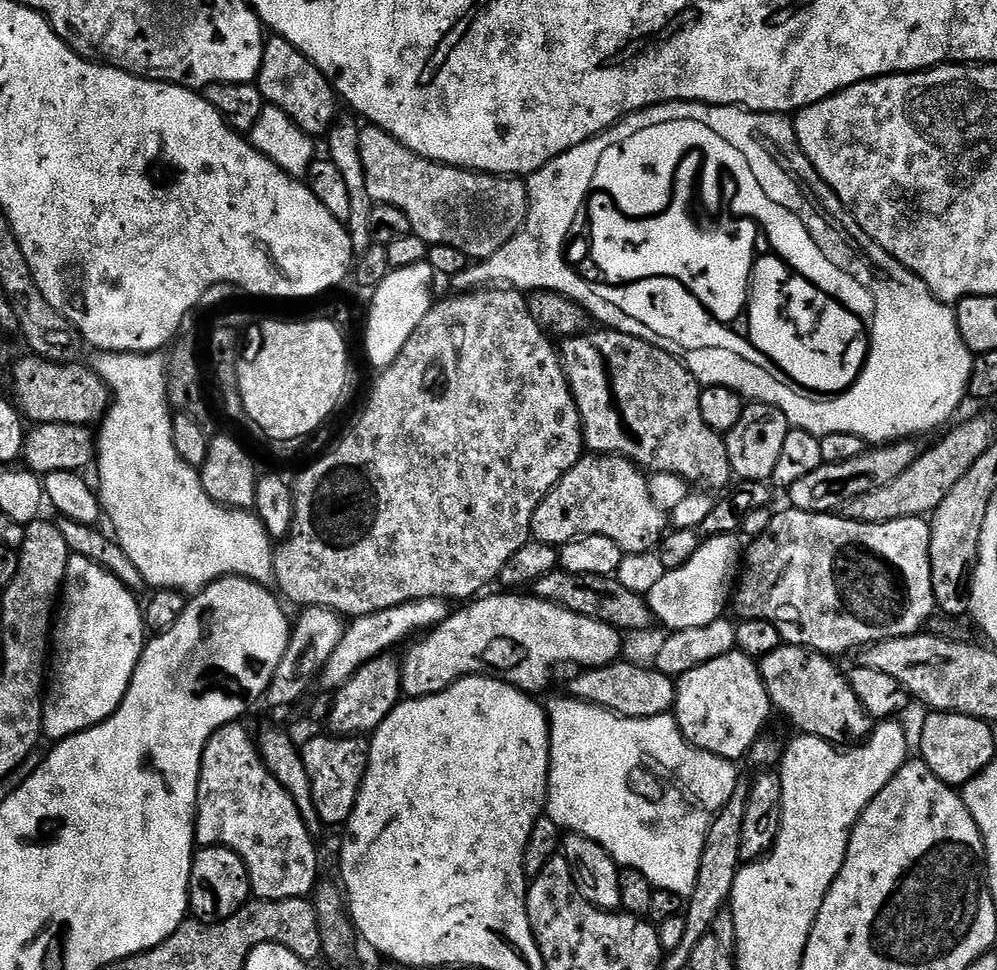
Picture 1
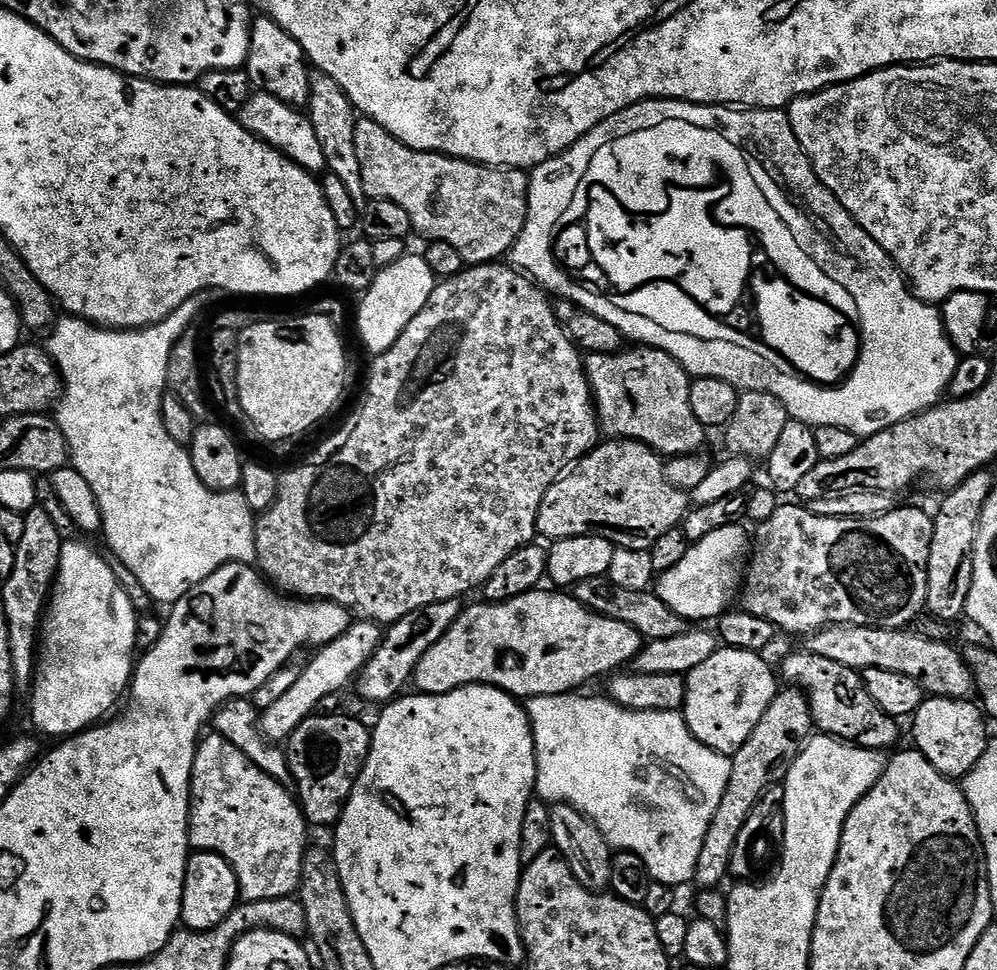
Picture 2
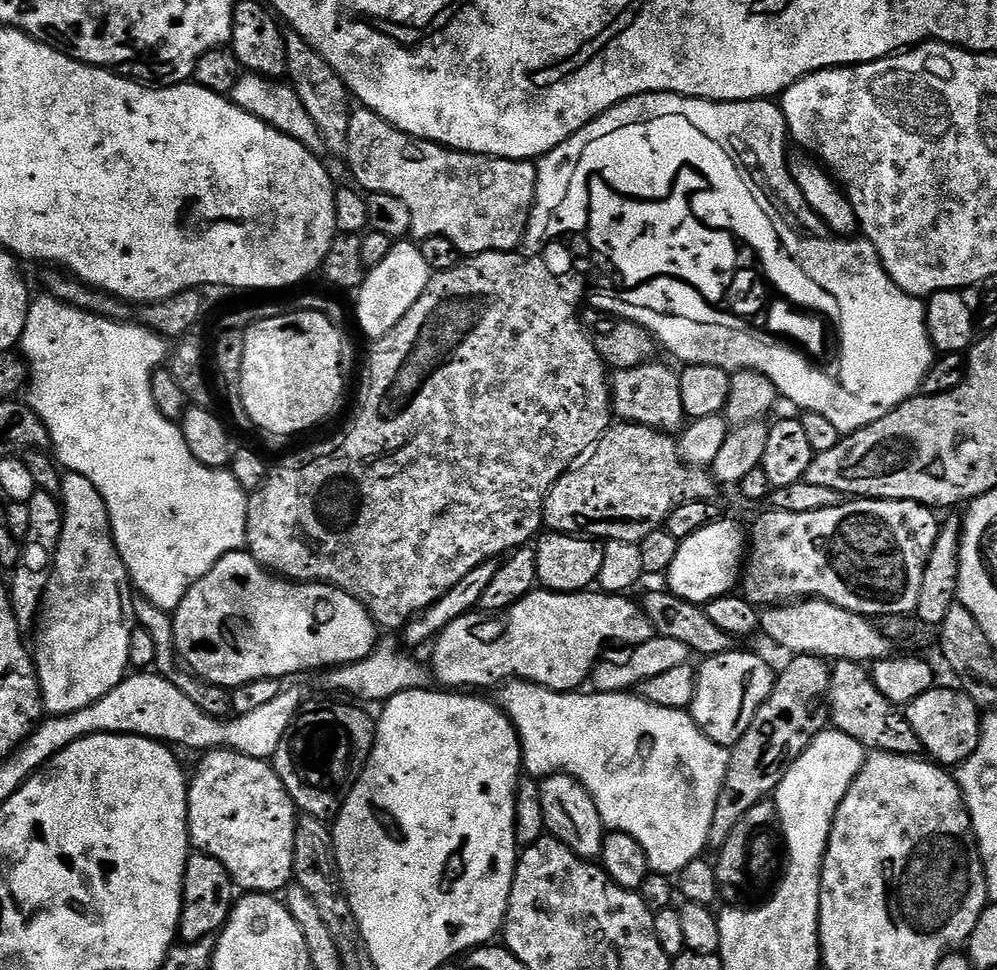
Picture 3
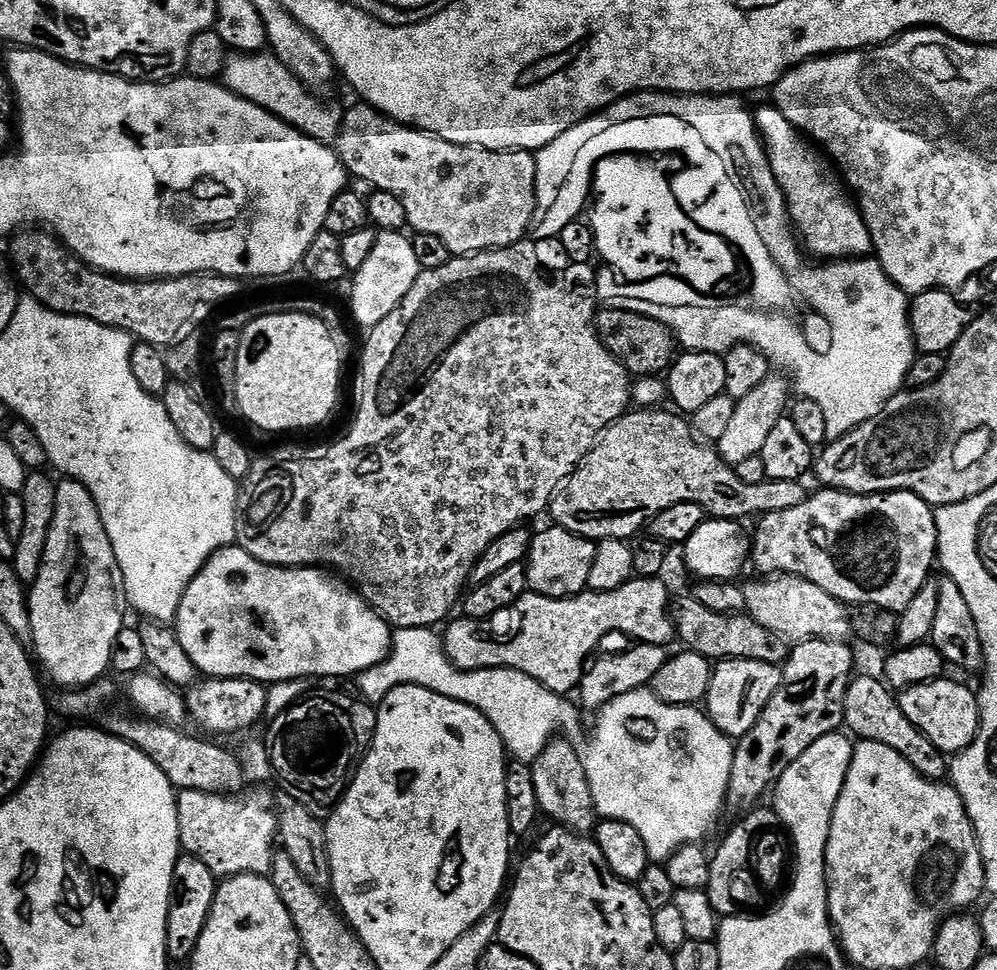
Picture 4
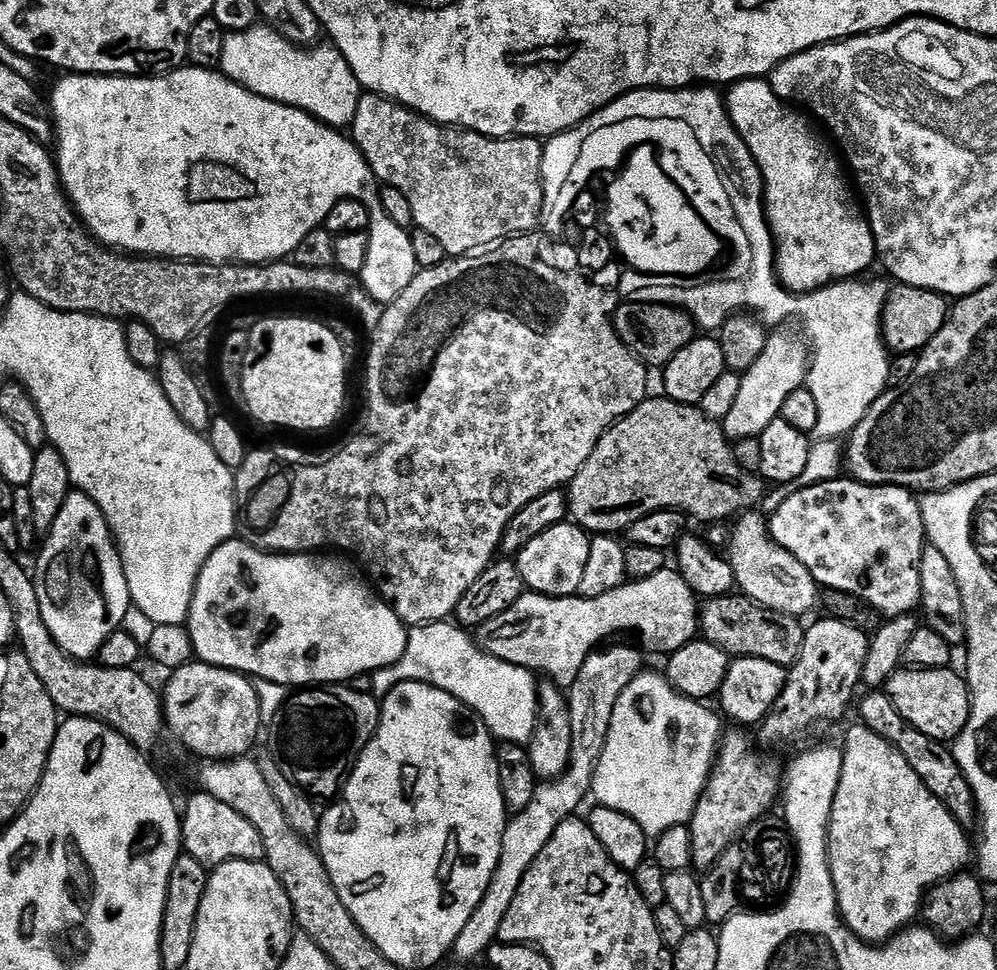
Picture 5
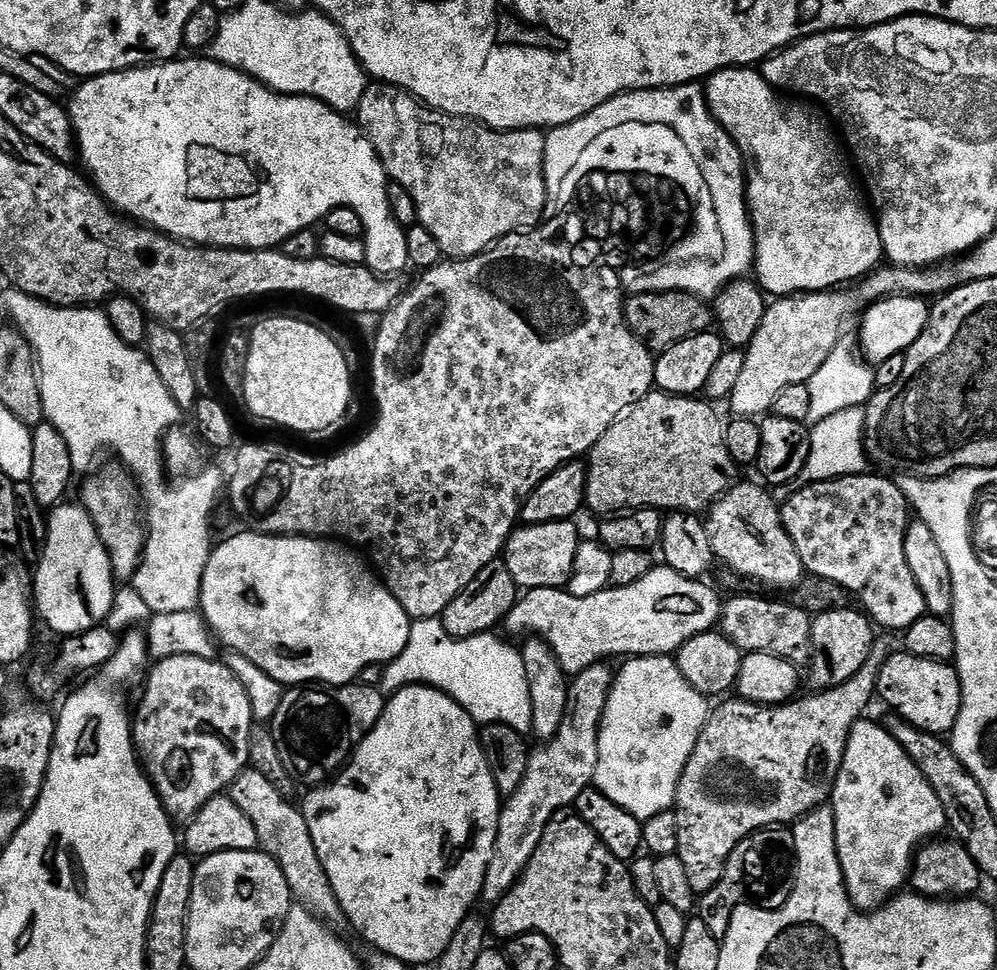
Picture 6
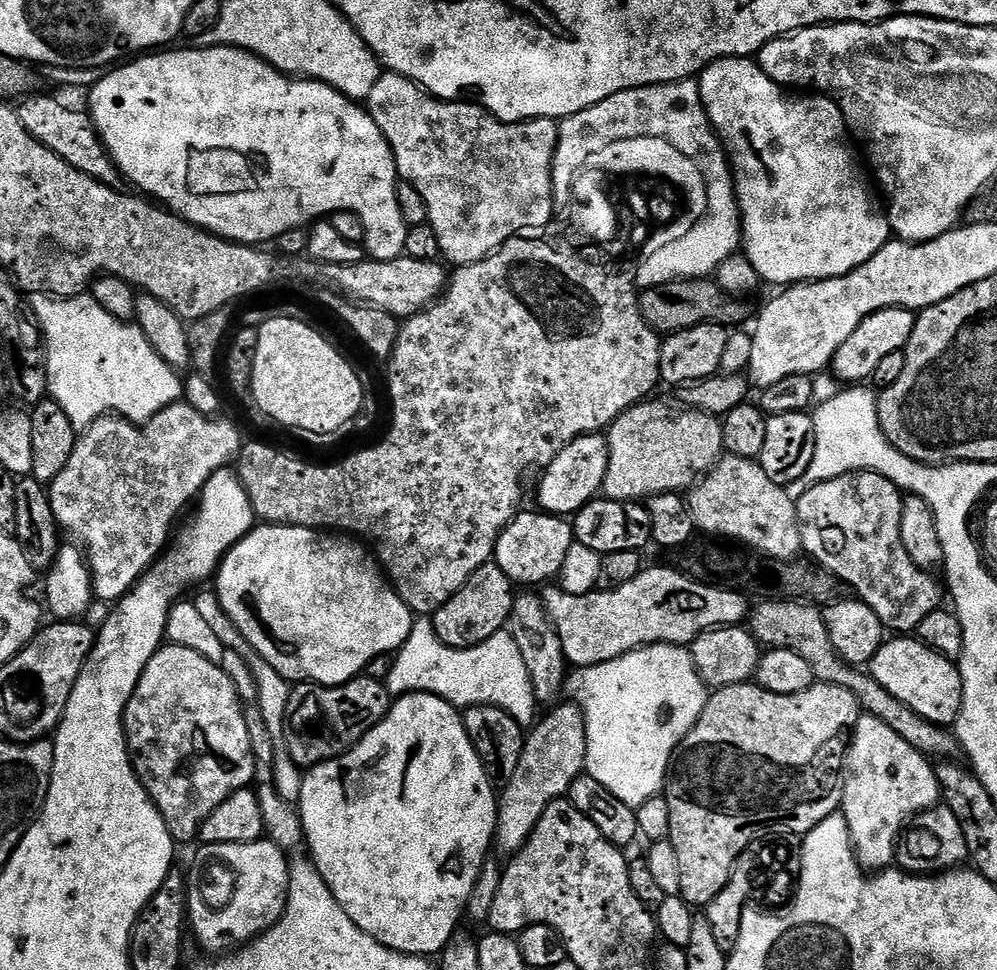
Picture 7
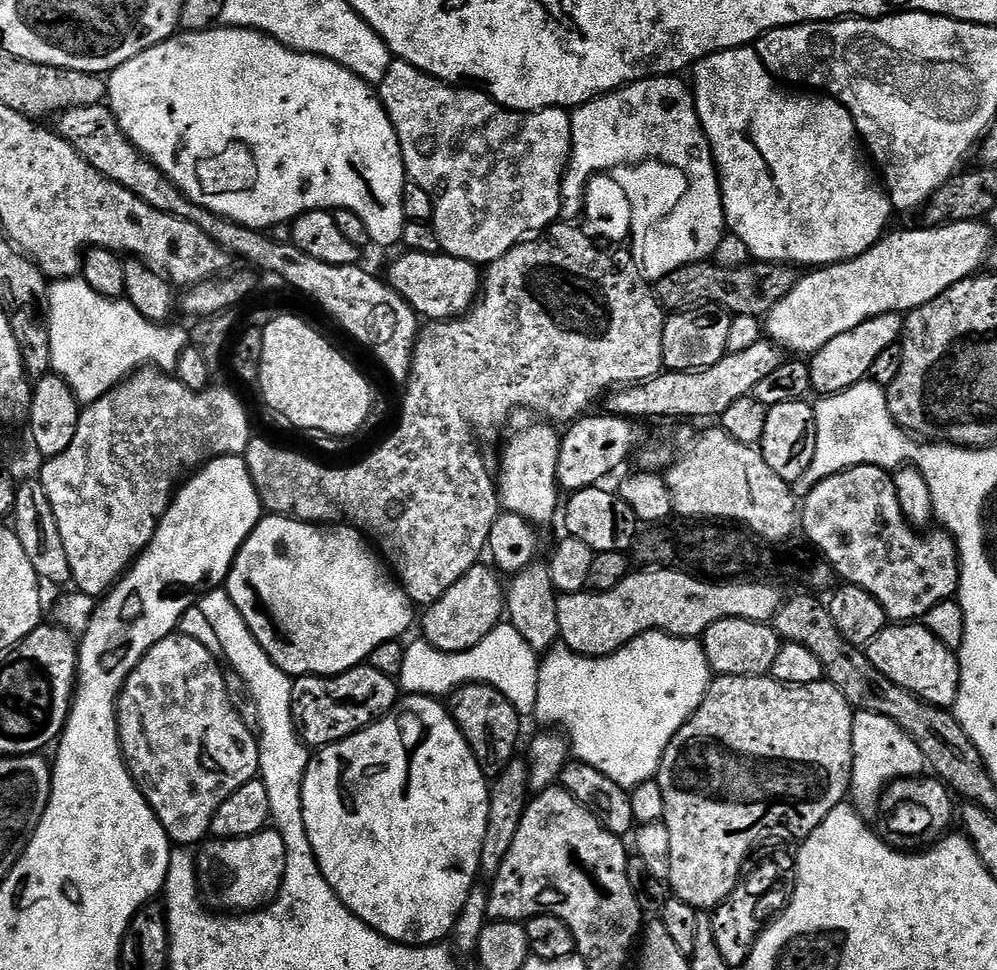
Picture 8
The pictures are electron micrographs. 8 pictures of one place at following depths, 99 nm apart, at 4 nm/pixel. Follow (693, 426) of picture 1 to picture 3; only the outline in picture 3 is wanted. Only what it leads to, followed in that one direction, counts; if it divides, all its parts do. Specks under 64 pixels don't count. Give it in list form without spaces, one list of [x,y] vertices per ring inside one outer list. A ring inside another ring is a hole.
[[[660,363],[619,369],[610,380],[612,411],[621,421],[629,424],[641,424],[647,428],[656,428],[659,432],[676,434],[686,424],[680,372]]]

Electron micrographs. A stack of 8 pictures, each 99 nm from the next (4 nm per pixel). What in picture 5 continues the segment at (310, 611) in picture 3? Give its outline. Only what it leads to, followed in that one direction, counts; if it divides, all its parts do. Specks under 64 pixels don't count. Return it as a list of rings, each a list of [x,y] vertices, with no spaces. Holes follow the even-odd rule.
[[[233,538],[218,546],[210,554],[197,578],[196,588],[193,590],[192,607],[189,610],[186,623],[195,655],[205,664],[228,668],[232,672],[243,672],[245,676],[255,678],[257,681],[273,680],[276,684],[300,684],[296,686],[344,684],[350,682],[356,676],[371,674],[378,668],[388,668],[394,662],[398,662],[406,650],[409,629],[400,621],[398,614],[394,614],[392,607],[381,600],[379,595],[373,591],[369,581],[359,571],[356,573],[350,565],[343,564],[342,561],[335,560],[332,556],[335,555],[261,552],[259,548],[245,544],[239,538]]]

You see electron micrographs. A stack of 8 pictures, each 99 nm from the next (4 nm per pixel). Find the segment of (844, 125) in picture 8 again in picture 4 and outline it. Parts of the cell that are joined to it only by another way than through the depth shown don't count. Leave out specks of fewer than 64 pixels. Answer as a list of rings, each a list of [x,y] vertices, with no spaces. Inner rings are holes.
[[[774,106],[757,107],[754,115],[764,147],[768,149],[768,160],[772,164],[774,178],[784,192],[788,214],[803,247],[805,244],[814,255],[821,256],[816,258],[824,262],[867,257],[873,251],[870,230],[859,207],[850,199],[849,189],[833,161],[817,151],[811,139],[797,132],[790,118],[782,114],[782,110]]]

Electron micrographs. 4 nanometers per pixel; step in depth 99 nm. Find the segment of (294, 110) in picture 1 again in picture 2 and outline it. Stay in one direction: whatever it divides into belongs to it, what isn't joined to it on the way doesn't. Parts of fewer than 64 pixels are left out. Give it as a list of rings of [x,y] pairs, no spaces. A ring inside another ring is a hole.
[[[260,14],[252,21],[246,71],[255,91],[274,94],[274,98],[297,110],[307,109],[312,81],[310,61],[296,39],[286,34],[286,30],[282,30],[282,26],[278,26],[271,16]]]

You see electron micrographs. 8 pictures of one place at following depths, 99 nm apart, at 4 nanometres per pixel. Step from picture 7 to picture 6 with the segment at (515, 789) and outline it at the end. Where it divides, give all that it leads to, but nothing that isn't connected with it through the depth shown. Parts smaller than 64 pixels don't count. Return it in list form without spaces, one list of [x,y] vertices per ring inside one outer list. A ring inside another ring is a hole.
[[[601,662],[575,673],[568,686],[566,718],[554,739],[541,743],[540,749],[528,757],[528,769],[522,778],[522,786],[503,801],[498,818],[498,838],[494,842],[494,854],[490,854],[490,866],[486,866],[483,903],[499,904],[500,899],[516,885],[526,870],[546,826],[560,812],[575,805],[582,790],[593,787],[598,770],[598,738],[600,723],[606,710],[608,695],[614,679],[613,669]]]

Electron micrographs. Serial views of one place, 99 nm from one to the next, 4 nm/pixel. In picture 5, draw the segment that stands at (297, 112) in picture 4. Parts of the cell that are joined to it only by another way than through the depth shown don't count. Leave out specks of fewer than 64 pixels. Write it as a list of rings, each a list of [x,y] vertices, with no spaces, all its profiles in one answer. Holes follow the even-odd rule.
[[[264,22],[225,35],[219,71],[246,90],[279,104],[300,108],[337,130],[347,129],[351,125],[362,95],[358,78],[354,78],[354,70],[350,70],[350,62],[346,62],[335,44],[292,44]]]

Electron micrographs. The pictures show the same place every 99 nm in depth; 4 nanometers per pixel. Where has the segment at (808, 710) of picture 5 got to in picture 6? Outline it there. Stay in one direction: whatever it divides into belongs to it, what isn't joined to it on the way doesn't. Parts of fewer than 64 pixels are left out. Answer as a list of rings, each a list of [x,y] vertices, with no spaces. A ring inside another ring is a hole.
[[[849,606],[842,610],[830,610],[819,613],[812,622],[812,651],[810,663],[806,668],[806,684],[812,690],[825,692],[828,688],[840,688],[862,670],[870,658],[873,644],[878,636],[872,633],[874,624],[863,611]],[[808,671],[808,672],[807,672]]]

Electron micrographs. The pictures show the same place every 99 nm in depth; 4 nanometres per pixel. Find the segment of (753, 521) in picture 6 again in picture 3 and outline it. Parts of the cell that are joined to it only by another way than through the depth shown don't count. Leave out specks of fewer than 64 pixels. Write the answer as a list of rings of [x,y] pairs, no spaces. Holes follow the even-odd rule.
[[[815,598],[803,602],[788,602],[783,606],[768,606],[760,612],[763,635],[768,635],[788,654],[819,656],[828,662],[852,660],[856,664],[884,660],[893,655],[892,643],[875,626],[869,617],[859,616],[845,608]]]

